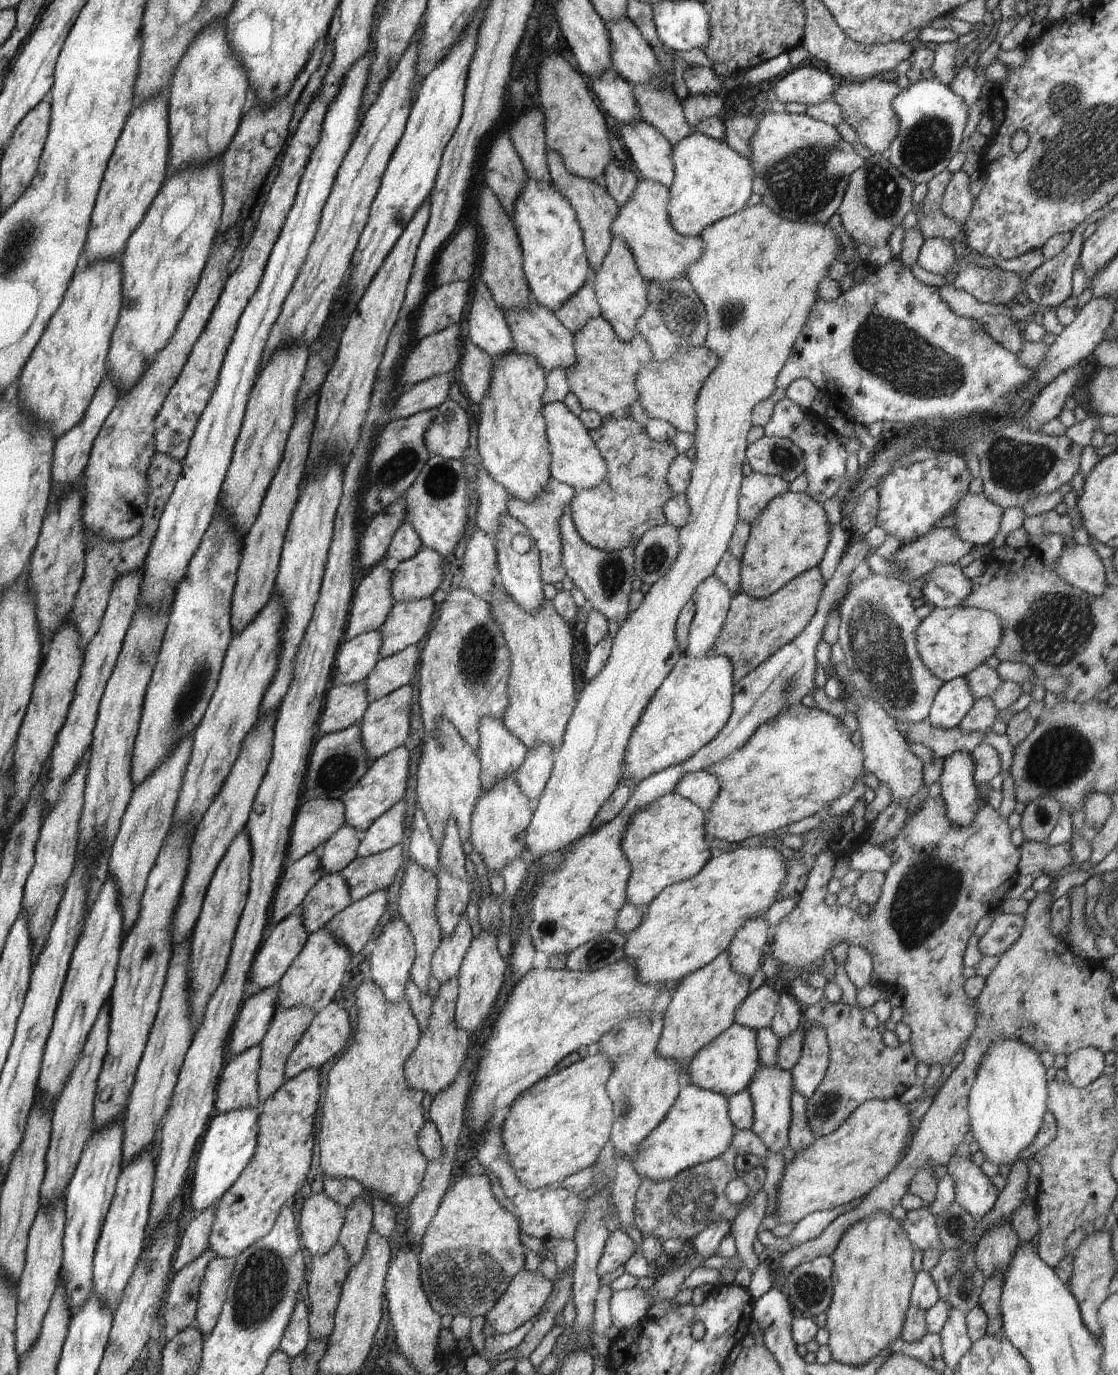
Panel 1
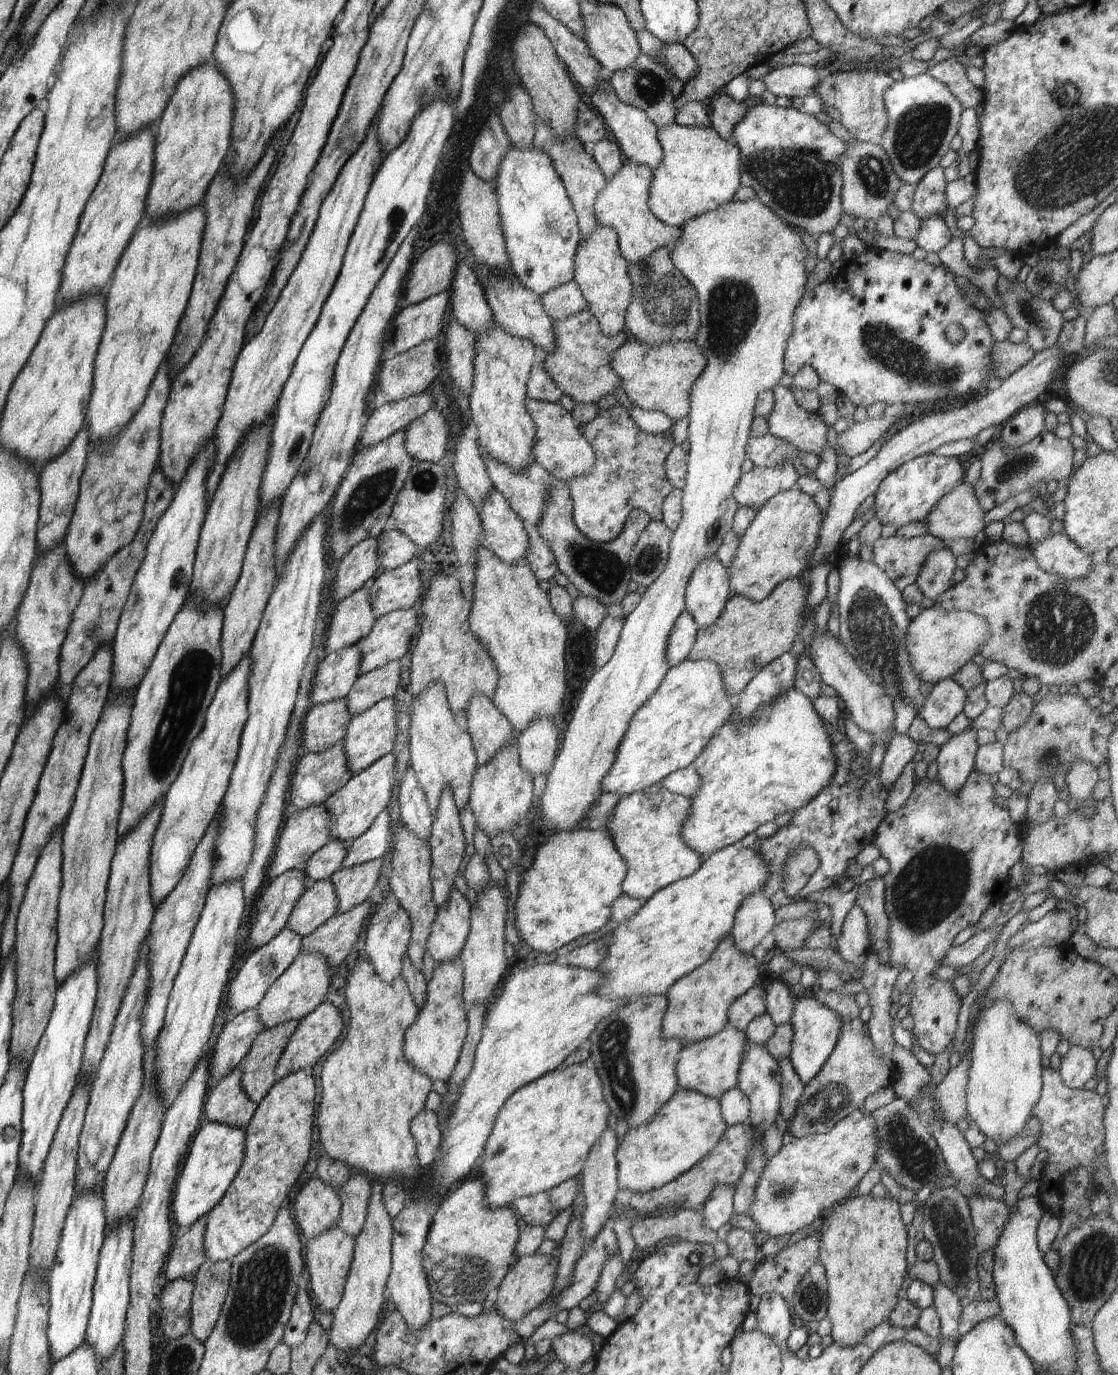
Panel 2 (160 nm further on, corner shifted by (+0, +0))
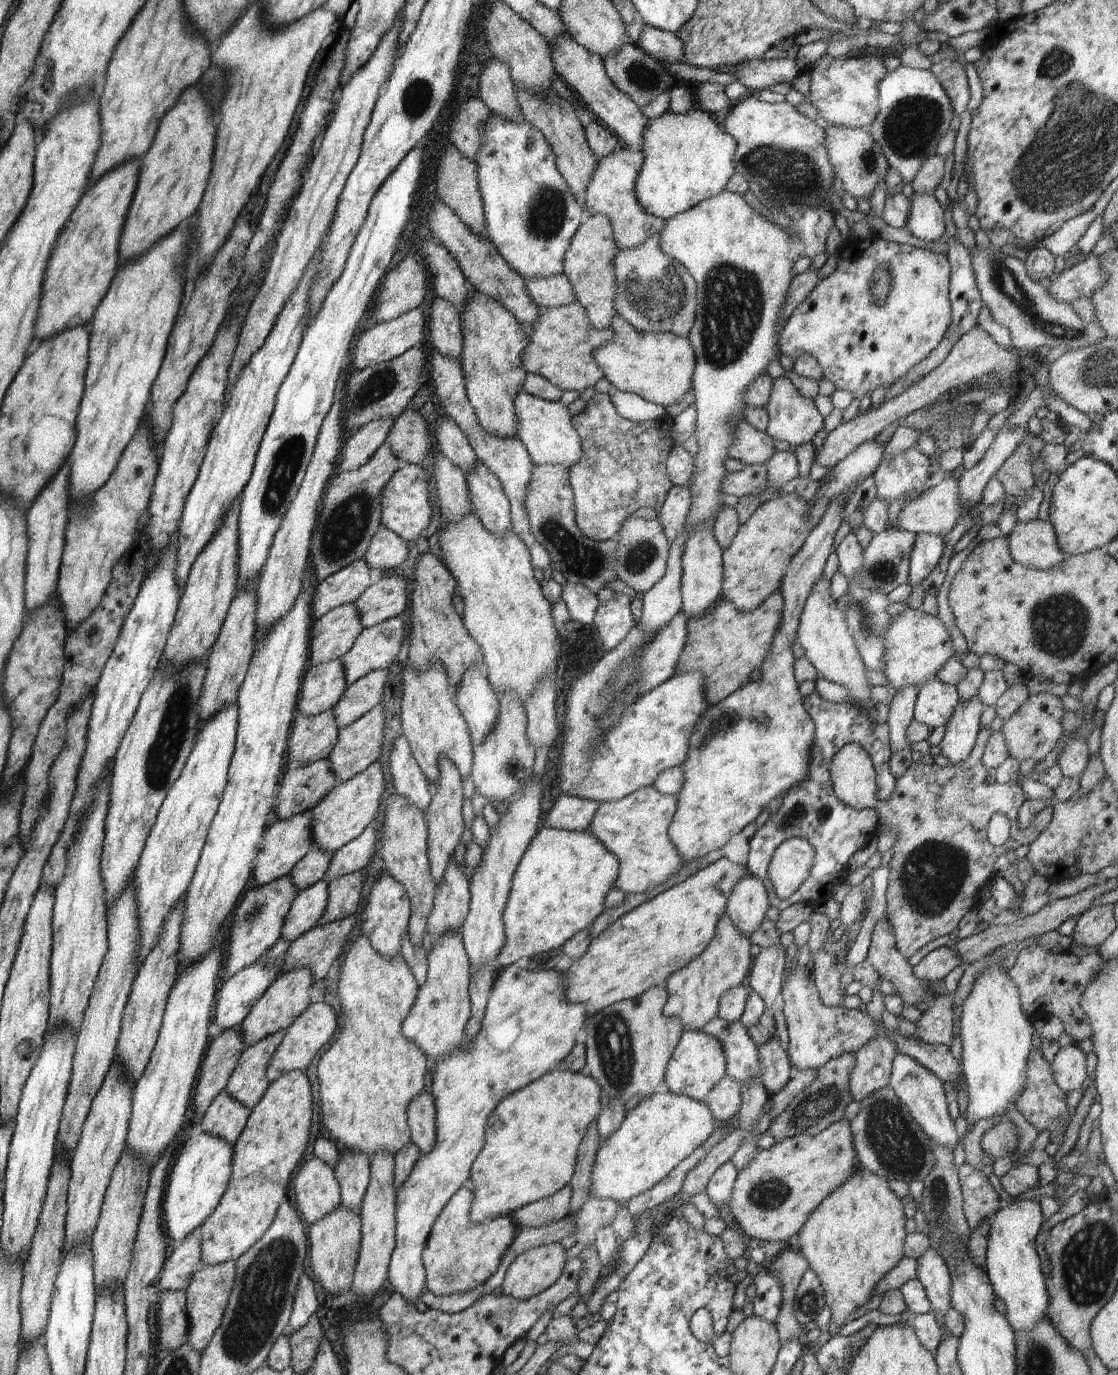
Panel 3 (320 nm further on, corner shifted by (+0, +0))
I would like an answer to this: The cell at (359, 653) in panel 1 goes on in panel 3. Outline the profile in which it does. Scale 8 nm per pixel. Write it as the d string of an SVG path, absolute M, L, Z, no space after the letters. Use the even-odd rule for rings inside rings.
M339 659L311 665L303 676L297 709L308 716L331 710L347 689Z

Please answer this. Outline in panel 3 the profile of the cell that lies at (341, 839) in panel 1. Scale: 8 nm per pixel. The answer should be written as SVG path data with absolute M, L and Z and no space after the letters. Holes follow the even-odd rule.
M312 848L301 858L290 871L289 877L298 890L304 890L325 878L332 853Z

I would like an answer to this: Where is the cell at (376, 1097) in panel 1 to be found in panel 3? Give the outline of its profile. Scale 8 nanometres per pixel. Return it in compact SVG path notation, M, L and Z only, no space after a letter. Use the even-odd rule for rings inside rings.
M364 934L354 940L341 966L337 988L344 1010L344 1026L338 1034L338 1040L322 1054L316 1068L321 1085L324 1126L332 1138L336 1138L340 1149L362 1151L368 1156L384 1151L394 1156L411 1141L407 1108L412 1098L424 1091L428 1067L425 1054L415 1042L402 1034L401 1028L414 1004L418 987L402 953L387 959L372 948L369 938Z

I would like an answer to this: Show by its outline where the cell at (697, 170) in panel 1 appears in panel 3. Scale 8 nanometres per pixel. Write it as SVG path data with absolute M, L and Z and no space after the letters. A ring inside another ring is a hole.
M696 106L688 112L675 113L670 110L658 118L649 119L643 130L643 163L635 180L635 195L644 210L655 217L667 221L699 202L713 197L725 190L726 183L735 173L733 156L736 141L720 126L715 118L702 108Z

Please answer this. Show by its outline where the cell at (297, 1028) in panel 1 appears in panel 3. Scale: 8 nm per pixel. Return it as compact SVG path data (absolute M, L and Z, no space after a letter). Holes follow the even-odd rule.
M284 1031L268 1035L260 1042L246 1047L230 1075L225 1091L240 1104L252 1110L271 1083L266 1071L272 1055L284 1038Z

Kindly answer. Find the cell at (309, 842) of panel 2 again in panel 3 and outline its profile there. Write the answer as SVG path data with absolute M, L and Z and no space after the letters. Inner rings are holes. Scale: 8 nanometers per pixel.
M300 813L288 820L278 820L265 830L263 845L255 858L252 884L255 886L267 885L276 879L288 877L294 865L314 848L311 831L311 819L306 814Z

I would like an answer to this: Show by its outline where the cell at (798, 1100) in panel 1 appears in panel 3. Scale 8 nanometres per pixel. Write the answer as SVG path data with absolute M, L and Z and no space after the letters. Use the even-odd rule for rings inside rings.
M776 1034L768 1039L766 1044L760 1045L757 1049L761 1064L759 1079L770 1096L775 1095L786 1086L795 1072L791 1064L791 1058L782 1049Z

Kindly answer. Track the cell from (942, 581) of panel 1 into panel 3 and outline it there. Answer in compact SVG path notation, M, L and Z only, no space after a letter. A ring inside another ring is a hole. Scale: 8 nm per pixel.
M920 533L915 535L909 560L909 582L912 585L921 582L936 568L944 552L943 537Z

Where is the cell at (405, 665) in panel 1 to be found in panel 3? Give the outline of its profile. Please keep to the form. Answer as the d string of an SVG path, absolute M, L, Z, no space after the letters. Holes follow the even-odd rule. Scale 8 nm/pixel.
M375 670L353 682L331 709L340 729L350 726L381 701L388 670Z

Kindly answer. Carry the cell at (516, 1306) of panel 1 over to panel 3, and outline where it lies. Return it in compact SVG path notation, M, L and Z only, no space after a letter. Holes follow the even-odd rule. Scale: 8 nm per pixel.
M548 1243L519 1254L510 1264L502 1283L503 1294L528 1300L556 1284L566 1264L560 1243Z

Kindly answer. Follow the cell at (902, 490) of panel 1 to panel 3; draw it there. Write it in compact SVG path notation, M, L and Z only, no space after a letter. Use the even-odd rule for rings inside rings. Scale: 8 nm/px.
M916 447L903 450L890 458L882 459L874 471L877 496L890 504L895 498L904 497L905 504L923 493L923 484L931 477L931 460Z

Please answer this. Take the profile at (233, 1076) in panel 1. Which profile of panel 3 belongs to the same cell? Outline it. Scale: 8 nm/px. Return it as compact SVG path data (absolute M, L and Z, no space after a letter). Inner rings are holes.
M225 1090L212 1101L202 1117L204 1133L227 1140L232 1146L246 1126L251 1110L233 1099Z

